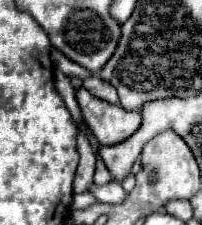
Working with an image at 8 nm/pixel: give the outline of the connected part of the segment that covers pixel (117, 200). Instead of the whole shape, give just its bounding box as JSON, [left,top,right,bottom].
[91,181,127,205]

